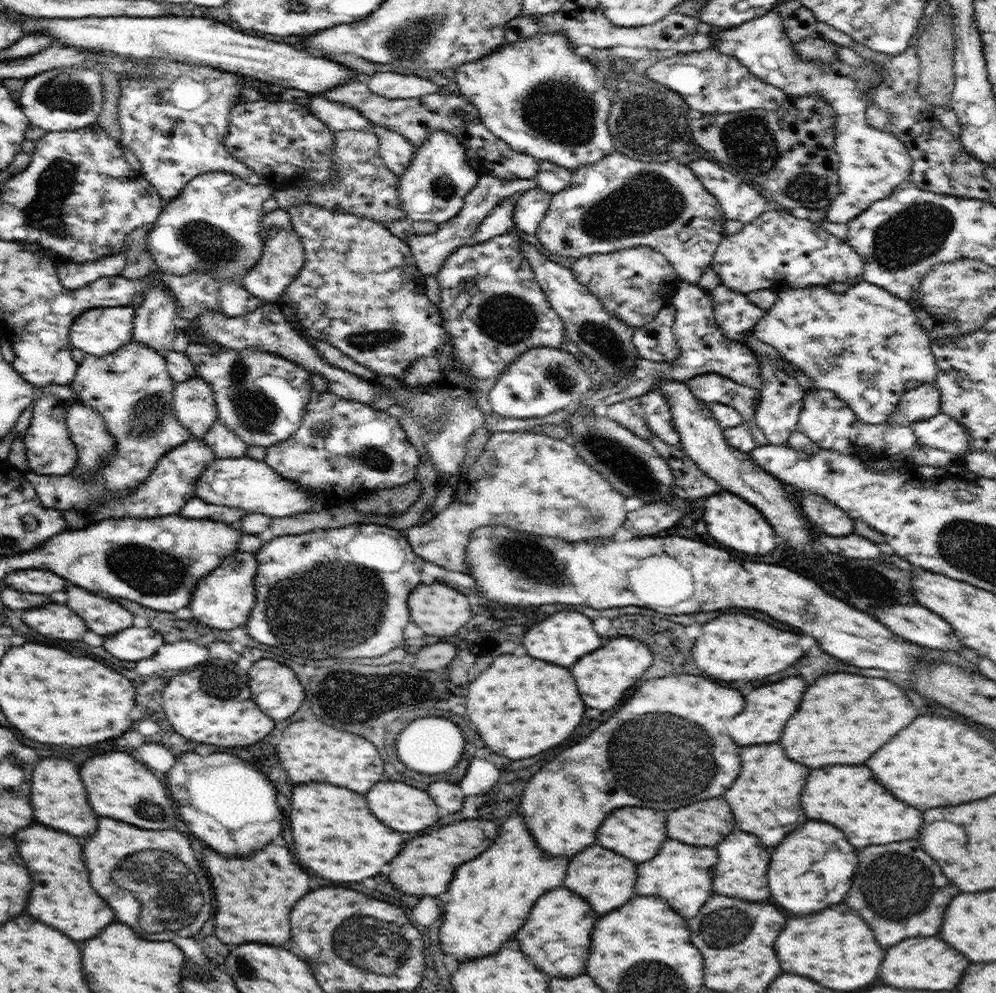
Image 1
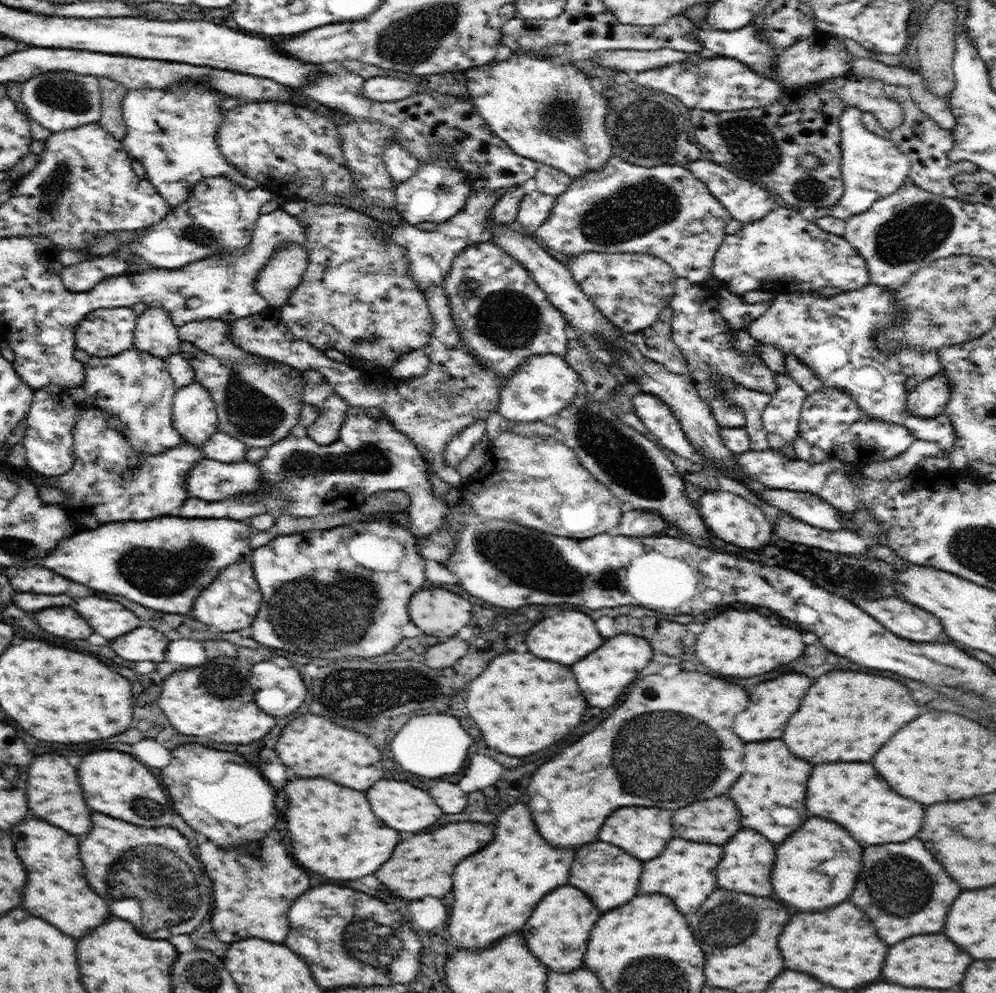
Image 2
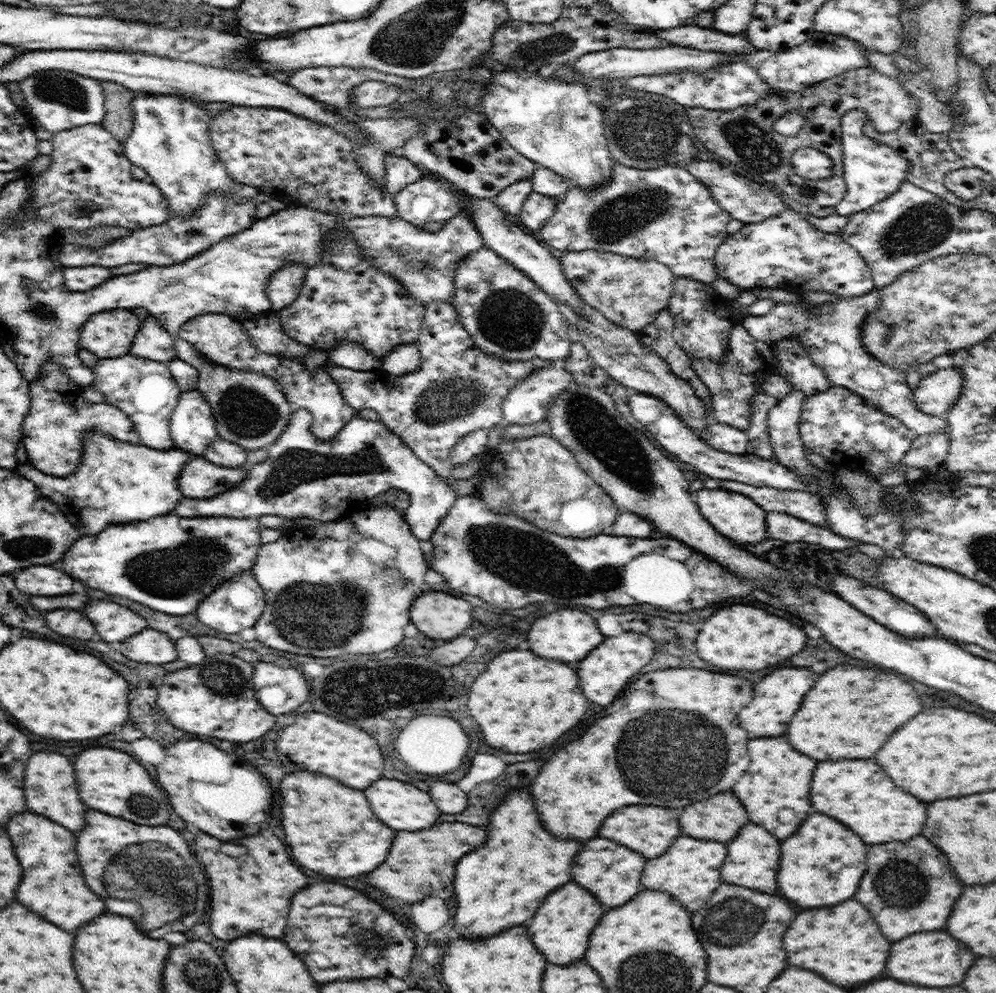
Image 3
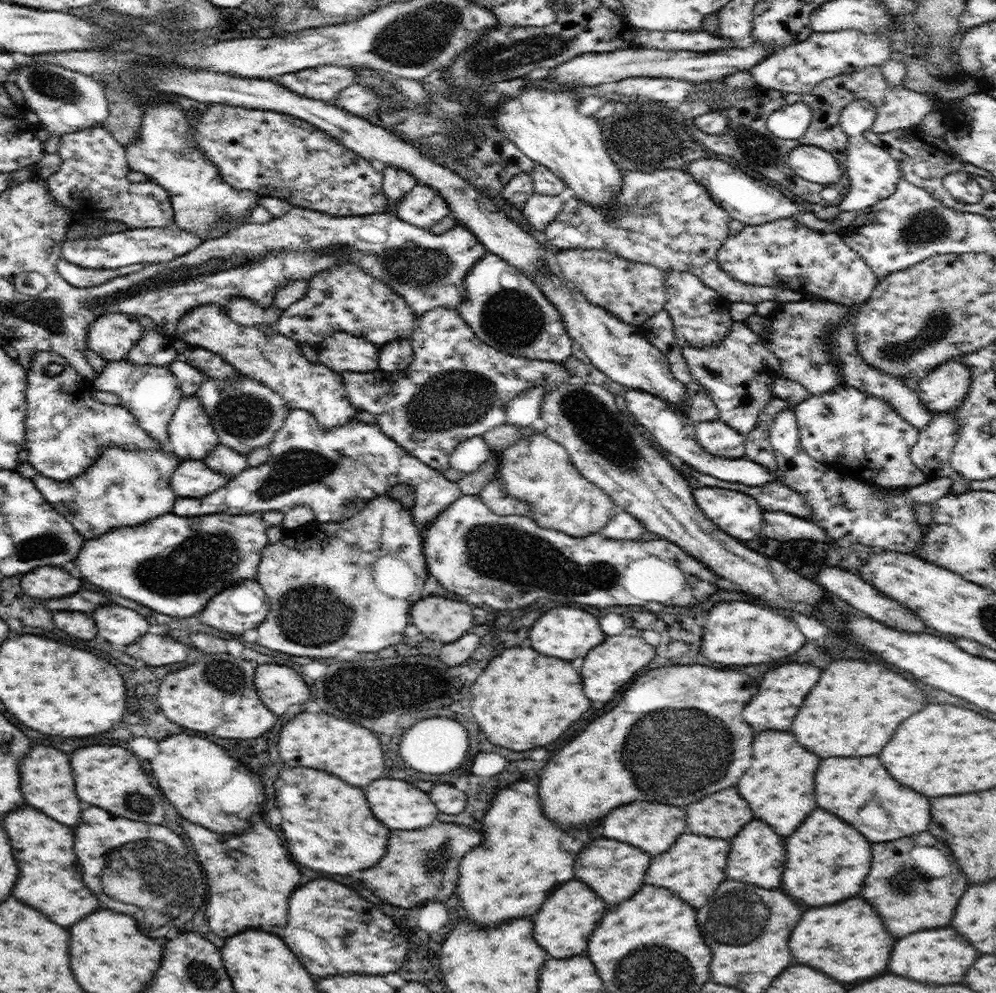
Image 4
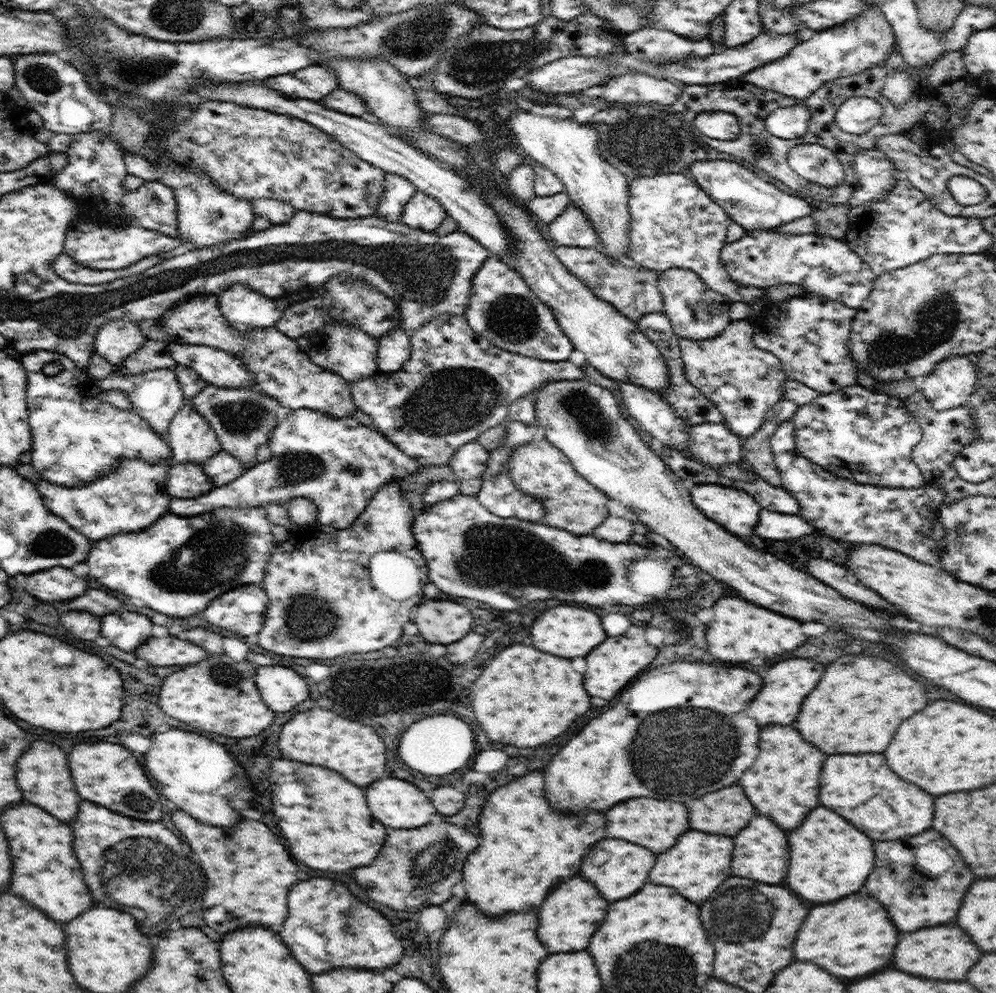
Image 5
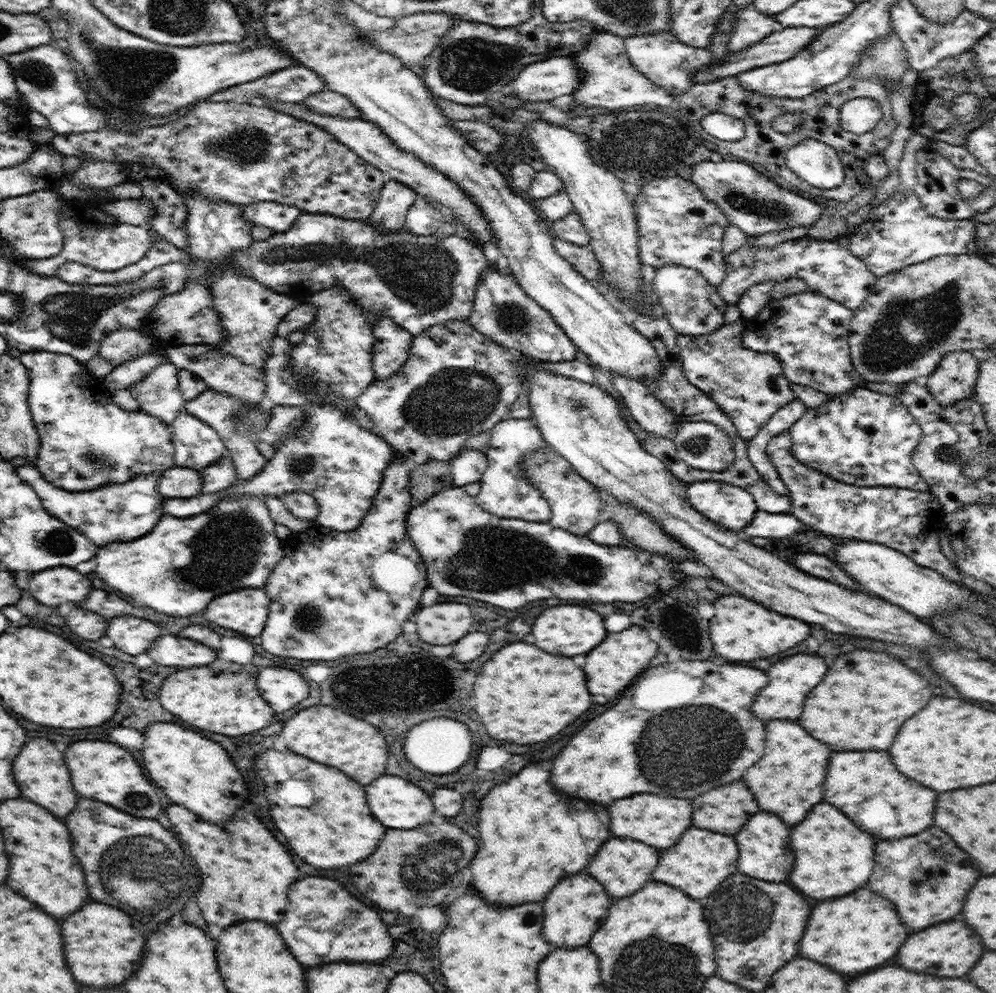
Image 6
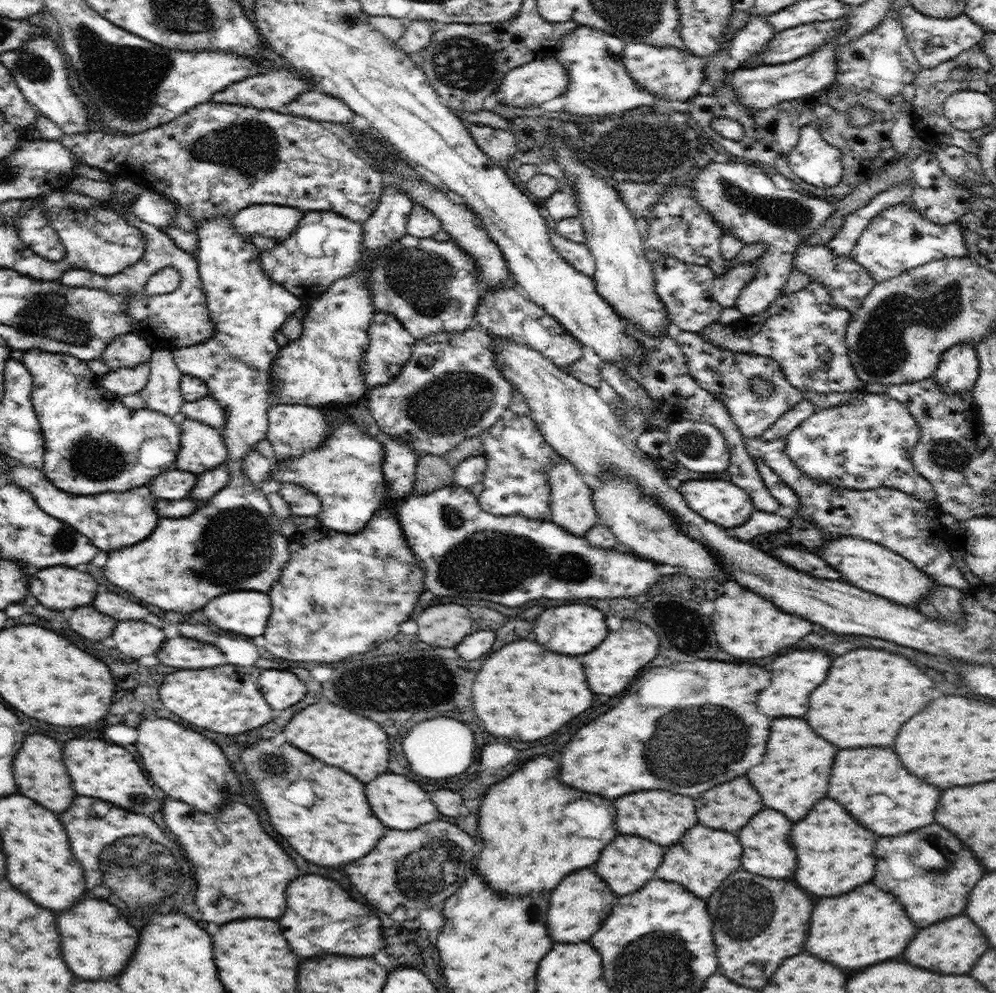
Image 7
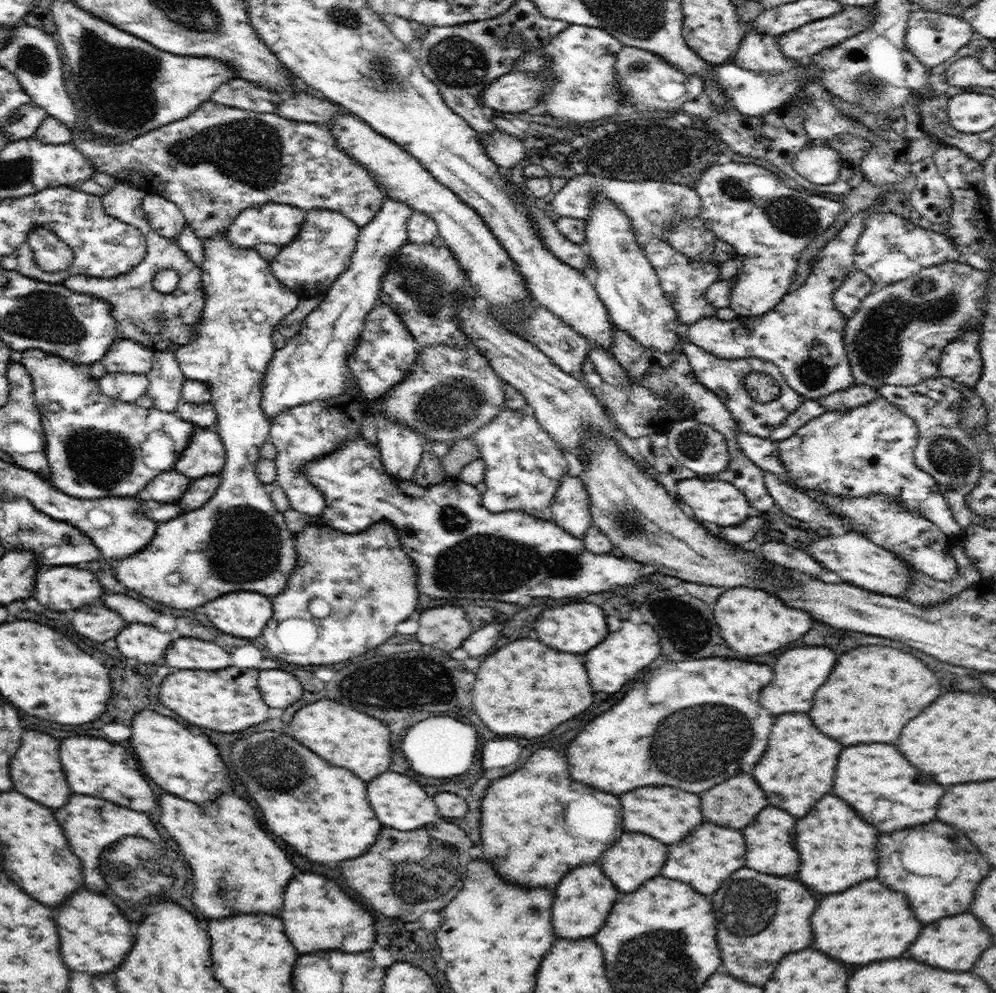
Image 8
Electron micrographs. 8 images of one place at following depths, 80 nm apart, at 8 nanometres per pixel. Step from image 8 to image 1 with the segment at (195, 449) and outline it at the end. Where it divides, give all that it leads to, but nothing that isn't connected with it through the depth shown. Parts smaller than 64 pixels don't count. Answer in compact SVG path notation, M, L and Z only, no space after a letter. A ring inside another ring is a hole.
M192 377L184 382L175 383L173 409L180 424L189 430L192 438L203 439L218 419L218 409L211 386L200 377Z

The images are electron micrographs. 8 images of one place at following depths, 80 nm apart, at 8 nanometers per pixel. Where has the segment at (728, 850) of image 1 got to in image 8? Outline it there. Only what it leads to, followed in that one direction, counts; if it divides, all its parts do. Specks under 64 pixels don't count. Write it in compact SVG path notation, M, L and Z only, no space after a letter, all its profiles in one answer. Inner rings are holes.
M768 806L764 812L756 816L756 820L744 828L744 840L746 840L746 866L764 874L776 874L776 876L786 876L794 874L800 868L800 854L796 852L794 846L794 828L796 820L788 816L788 812Z

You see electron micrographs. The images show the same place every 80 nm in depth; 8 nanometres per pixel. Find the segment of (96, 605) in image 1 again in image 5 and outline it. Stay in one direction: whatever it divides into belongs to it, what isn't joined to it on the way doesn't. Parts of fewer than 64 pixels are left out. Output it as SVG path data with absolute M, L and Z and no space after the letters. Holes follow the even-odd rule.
M114 612L102 618L102 636L120 650L134 652L152 636L152 622L136 612Z

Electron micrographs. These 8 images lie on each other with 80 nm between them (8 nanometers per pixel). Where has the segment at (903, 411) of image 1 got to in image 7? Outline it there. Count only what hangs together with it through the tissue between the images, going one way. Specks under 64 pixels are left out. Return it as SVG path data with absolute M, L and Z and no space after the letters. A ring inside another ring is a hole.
M958 343L941 356L934 378L945 393L968 393L975 387L979 372L977 350L972 345Z

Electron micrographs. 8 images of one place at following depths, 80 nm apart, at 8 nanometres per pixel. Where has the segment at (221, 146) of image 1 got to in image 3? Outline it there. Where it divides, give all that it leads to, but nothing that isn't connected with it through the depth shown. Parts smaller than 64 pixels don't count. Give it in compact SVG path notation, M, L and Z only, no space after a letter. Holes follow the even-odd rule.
M137 93L132 99L133 129L123 142L125 155L143 168L150 182L168 200L171 216L194 216L208 193L226 193L240 201L256 199L258 189L236 183L213 150L208 134L212 114L198 105L202 100L182 94Z

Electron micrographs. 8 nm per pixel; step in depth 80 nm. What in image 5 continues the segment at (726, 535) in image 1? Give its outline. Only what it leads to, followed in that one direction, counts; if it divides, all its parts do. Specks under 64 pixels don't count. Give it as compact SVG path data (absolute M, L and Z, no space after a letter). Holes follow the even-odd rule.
M697 484L689 492L692 502L698 510L701 510L710 520L718 522L724 529L733 535L744 539L750 538L752 532L759 523L761 510L763 509L757 500L745 490L736 490L736 488L716 484Z

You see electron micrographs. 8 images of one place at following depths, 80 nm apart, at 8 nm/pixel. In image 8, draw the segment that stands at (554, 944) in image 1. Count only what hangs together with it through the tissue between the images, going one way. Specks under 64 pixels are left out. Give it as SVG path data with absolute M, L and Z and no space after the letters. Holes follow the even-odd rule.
M598 864L574 868L564 876L564 880L556 888L556 900L552 906L552 924L560 938L584 938L594 936L604 926L610 908L618 900L618 890L612 880L604 876ZM584 892L584 894L582 894Z

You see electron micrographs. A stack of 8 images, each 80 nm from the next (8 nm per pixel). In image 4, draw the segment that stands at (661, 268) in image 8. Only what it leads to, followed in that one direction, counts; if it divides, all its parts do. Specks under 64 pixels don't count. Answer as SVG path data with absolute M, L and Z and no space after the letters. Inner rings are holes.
M676 271L668 275L665 282L665 310L673 322L675 335L693 347L711 347L719 344L728 334L733 319L730 315L731 302L720 296L713 288L708 288L696 275L691 272Z

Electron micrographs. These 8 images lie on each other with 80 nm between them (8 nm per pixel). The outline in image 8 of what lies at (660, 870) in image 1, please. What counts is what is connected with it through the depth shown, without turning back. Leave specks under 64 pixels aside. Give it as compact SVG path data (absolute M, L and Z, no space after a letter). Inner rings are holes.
M700 824L694 832L690 832L682 842L670 846L668 862L662 868L662 876L672 880L682 880L690 884L694 890L712 900L714 892L720 884L736 870L746 864L746 844L742 832L734 828L724 828L718 824Z

